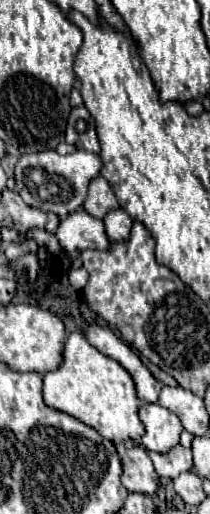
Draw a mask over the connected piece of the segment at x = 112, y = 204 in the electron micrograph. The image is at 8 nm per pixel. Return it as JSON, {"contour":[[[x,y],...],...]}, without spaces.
{"contour":[[[100,175],[94,177],[94,179],[90,181],[88,197],[86,197],[86,201],[84,201],[86,213],[94,215],[96,219],[102,219],[110,209],[116,209],[116,207],[118,207],[116,195],[112,193],[110,185],[106,183],[106,179],[102,179]]]}

